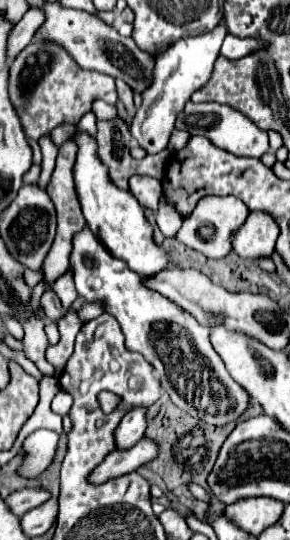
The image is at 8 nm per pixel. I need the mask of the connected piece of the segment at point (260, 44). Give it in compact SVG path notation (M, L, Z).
M226 35L220 55L228 57L228 59L240 59L246 53L254 53L254 51L260 51L264 47L266 47L266 43L262 39L256 39L256 37L254 39L238 39L234 35Z

